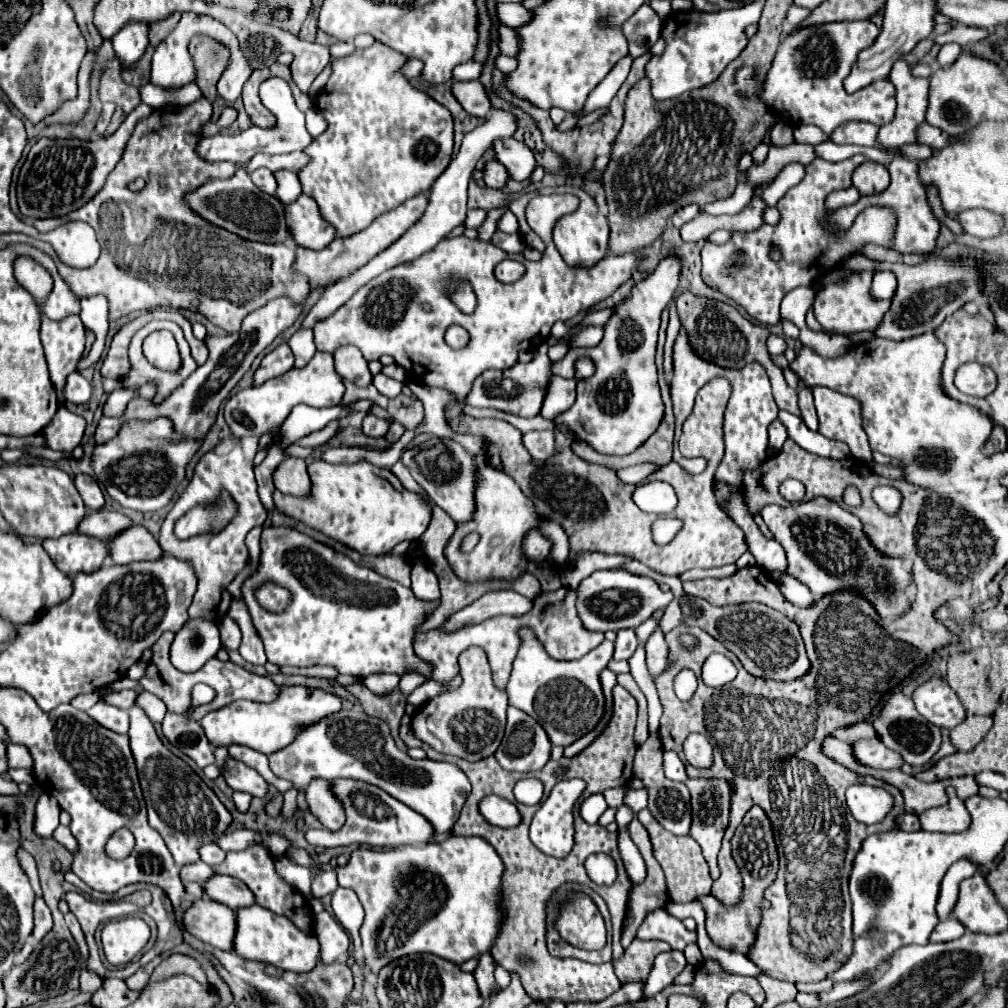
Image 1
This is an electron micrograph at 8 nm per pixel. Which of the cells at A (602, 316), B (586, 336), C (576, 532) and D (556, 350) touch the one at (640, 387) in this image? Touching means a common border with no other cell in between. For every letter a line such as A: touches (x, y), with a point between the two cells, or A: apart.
A: touches (610, 316)
B: touches (593, 345)
C: touches (568, 429)
D: touches (563, 357)

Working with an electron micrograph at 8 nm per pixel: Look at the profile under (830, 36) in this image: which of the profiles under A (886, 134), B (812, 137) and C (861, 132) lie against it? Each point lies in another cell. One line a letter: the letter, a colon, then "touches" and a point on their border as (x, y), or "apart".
A: touches (895, 102)
B: touches (814, 125)
C: touches (855, 120)

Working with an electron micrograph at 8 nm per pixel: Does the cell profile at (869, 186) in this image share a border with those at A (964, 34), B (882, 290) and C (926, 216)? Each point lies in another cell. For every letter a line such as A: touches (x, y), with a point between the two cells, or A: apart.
A: apart
B: apart
C: touches (885, 189)

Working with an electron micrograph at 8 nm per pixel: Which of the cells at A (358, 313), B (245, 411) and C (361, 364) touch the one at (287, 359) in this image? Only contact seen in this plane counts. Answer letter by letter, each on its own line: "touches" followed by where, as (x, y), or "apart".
A: apart
B: touches (273, 377)
C: apart

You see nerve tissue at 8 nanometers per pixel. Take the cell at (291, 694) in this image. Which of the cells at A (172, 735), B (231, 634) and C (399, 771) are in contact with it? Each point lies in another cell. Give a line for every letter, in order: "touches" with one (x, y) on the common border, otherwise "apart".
A: touches (205, 735)
B: apart
C: touches (306, 729)

